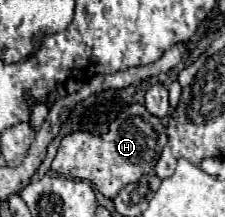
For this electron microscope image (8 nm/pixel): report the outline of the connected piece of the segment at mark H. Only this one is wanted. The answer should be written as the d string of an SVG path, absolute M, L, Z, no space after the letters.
M134 103L124 107L112 121L110 129L102 135L78 129L60 141L56 159L52 161L52 171L58 175L68 175L72 179L90 181L104 197L112 199L124 185L136 183L140 177L148 175L162 147L166 145L166 127L162 121L146 111L144 105Z

